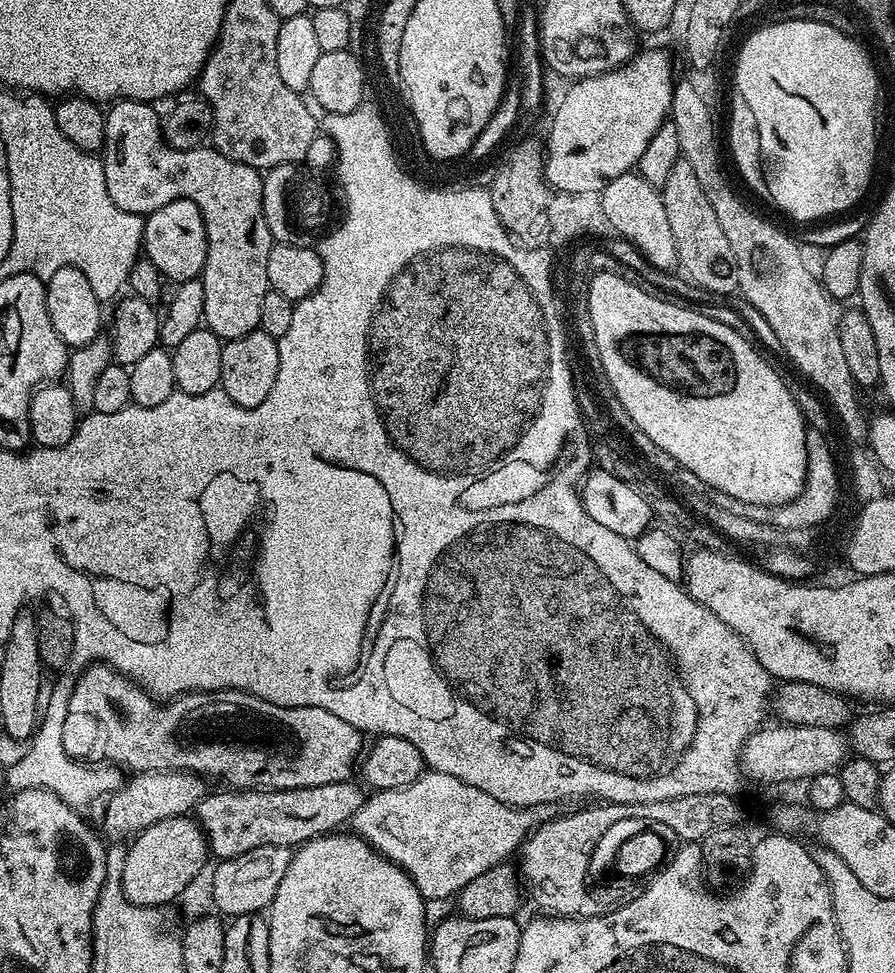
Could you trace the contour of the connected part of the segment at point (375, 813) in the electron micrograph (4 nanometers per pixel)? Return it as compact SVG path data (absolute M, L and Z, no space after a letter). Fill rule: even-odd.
M425 770L425 772L414 782L410 782L401 788L382 788L373 791L371 795L365 799L364 804L355 814L352 815L350 828L355 835L362 837L375 852L385 856L390 862L394 862L402 871L409 876L414 882L414 886L418 886L420 895L425 901L444 900L447 896L455 897L466 885L474 882L474 878L478 878L478 874L486 874L486 870L490 870L494 866L511 861L513 857L519 853L523 843L537 832L546 822L555 820L558 815L557 805L539 804L538 806L530 806L529 808L515 808L506 802L498 802L498 798L486 794L483 790L478 790L478 786L470 786L470 782L462 782L462 778L454 778L454 774L442 774L435 770Z

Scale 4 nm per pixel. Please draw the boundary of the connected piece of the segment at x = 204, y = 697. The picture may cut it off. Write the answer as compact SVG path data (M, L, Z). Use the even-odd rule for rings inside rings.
M93 662L81 672L84 673L75 677L70 694L62 742L67 756L93 766L107 762L112 766L123 766L132 774L173 768L179 772L196 772L213 781L221 780L224 783L221 785L232 790L294 790L352 780L352 771L355 768L357 771L358 761L366 748L365 733L318 706L274 706L274 702L266 702L248 692L236 692L233 688L224 692L186 692L161 702L109 664Z

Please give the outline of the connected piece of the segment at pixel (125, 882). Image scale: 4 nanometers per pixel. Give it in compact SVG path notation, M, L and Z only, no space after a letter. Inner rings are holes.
M191 815L162 818L162 822L154 822L132 842L127 845L122 866L122 890L138 906L160 908L170 903L195 882L204 863L210 860L208 839Z

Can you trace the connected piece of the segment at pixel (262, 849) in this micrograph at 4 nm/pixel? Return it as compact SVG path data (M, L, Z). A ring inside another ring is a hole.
M258 846L258 850L246 850L246 854L238 854L229 860L221 860L212 872L212 900L216 903L217 913L225 912L225 917L241 916L251 912L263 913L272 903L274 894L278 890L278 882L282 882L282 874L292 861L293 849L286 846Z

